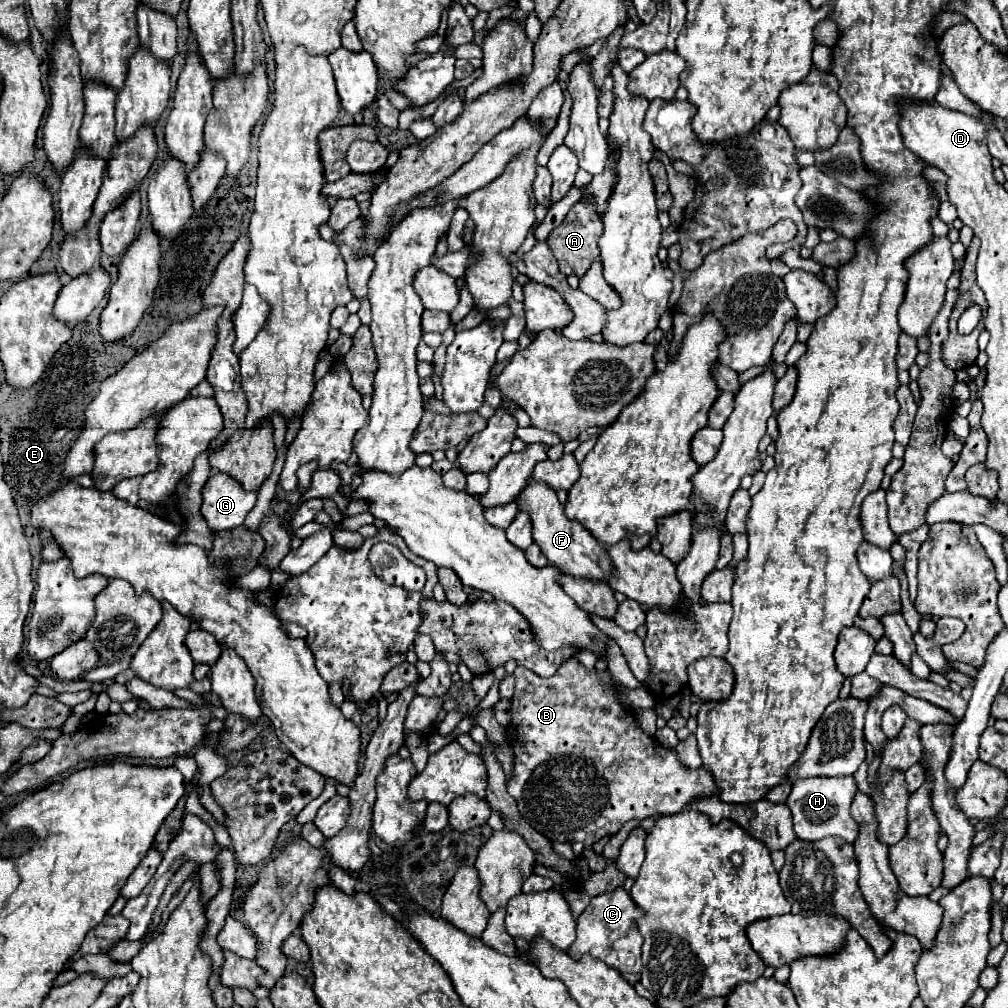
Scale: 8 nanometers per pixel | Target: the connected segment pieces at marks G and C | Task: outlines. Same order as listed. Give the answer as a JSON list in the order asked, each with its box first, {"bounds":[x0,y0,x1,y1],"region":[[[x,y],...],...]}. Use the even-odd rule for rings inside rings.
[{"bounds":[201,472,255,532],"region":[[[217,472],[203,486],[201,514],[211,532],[221,532],[243,524],[247,514],[253,510],[255,502],[255,492],[239,488],[239,484],[231,480],[231,476]]]},{"bounds":[567,886,645,986],"region":[[[619,886],[613,892],[603,892],[591,898],[591,904],[577,918],[577,940],[571,944],[567,954],[571,958],[579,958],[583,954],[591,954],[597,960],[603,960],[607,966],[621,972],[621,976],[635,986],[643,969],[641,960],[641,934],[637,928],[637,918],[641,920],[645,912],[633,904],[629,892]]]}]

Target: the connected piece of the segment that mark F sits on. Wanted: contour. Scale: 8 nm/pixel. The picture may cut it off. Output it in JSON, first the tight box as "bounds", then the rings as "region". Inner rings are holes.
{"bounds":[517,480,615,580],"region":[[[529,480],[527,488],[519,494],[517,500],[519,508],[527,510],[533,522],[533,540],[539,544],[541,552],[549,560],[549,564],[557,566],[563,574],[575,576],[575,578],[587,578],[587,580],[609,580],[615,574],[613,562],[605,550],[603,544],[599,544],[591,534],[575,520],[569,520],[563,512],[563,506],[557,500],[557,494],[551,486],[543,482]]]}

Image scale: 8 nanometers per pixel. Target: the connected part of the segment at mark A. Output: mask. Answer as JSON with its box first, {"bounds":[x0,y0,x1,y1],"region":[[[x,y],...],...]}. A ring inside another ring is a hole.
{"bounds":[547,196,603,278],"region":[[[583,196],[567,214],[567,218],[549,234],[547,238],[547,246],[551,248],[551,252],[555,254],[557,262],[559,262],[559,272],[563,272],[563,276],[579,276],[583,278],[583,274],[589,270],[589,266],[597,260],[599,256],[599,248],[597,248],[597,240],[601,236],[603,224],[599,214],[595,212],[595,204],[591,204],[591,200],[587,200],[587,196]]]}

